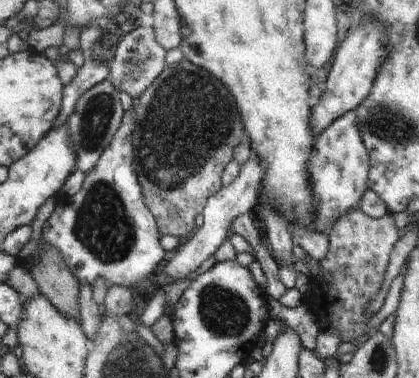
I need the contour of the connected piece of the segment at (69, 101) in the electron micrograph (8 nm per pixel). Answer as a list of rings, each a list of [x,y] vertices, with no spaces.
[[[94,58],[85,60],[83,65],[78,67],[77,74],[71,82],[64,85],[61,109],[53,126],[65,124],[66,119],[73,113],[81,95],[104,79],[109,79],[109,77],[110,67],[108,62]]]

